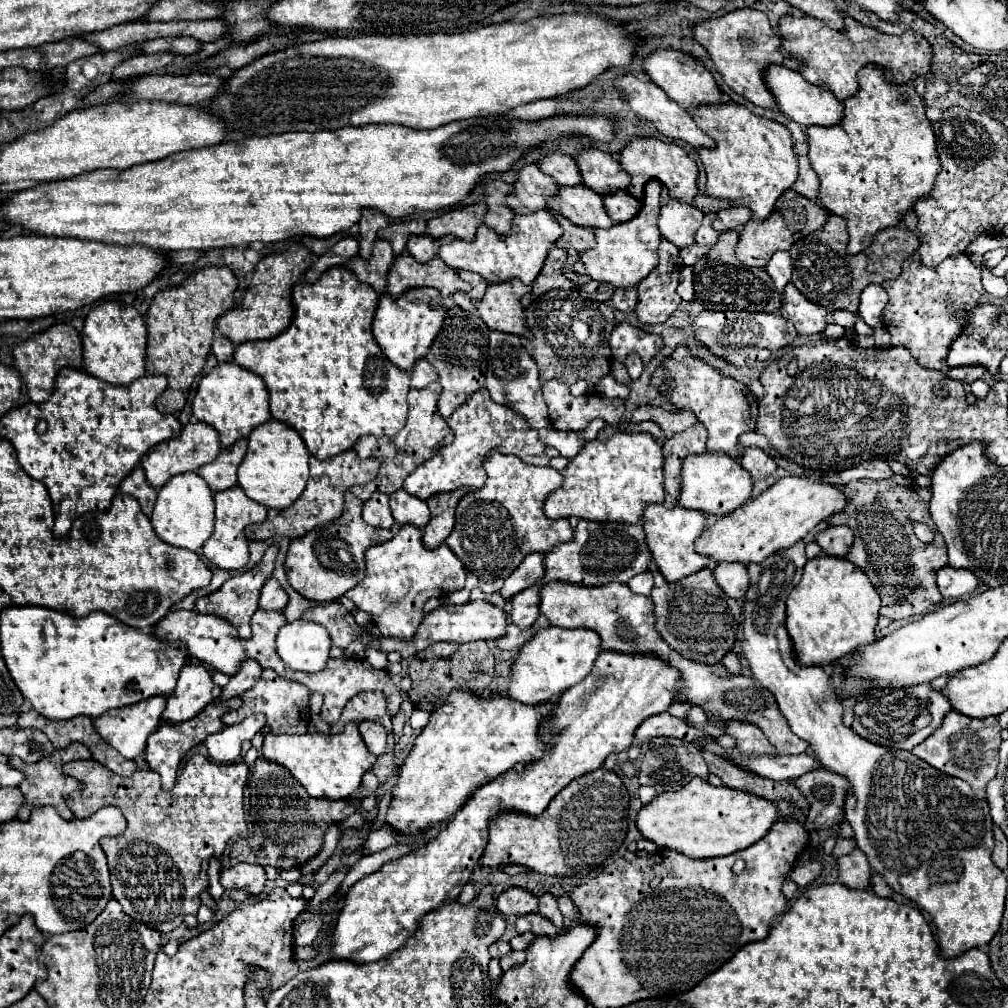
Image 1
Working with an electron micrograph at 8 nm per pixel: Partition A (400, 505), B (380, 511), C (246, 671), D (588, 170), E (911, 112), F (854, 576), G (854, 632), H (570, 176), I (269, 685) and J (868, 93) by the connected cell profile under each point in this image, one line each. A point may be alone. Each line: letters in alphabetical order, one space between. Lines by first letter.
A
B
C
D
E J
F G
H
I

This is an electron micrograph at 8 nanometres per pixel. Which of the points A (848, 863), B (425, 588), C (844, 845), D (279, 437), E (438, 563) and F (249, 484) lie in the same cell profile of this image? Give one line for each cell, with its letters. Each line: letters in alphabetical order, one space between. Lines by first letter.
A
B E
C
D F

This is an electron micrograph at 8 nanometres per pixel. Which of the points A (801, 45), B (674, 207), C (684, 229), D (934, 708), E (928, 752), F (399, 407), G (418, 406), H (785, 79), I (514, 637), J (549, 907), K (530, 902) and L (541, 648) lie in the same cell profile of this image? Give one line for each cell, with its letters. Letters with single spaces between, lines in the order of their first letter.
A
B C
D
E
F
G
H
I
J
K
L

